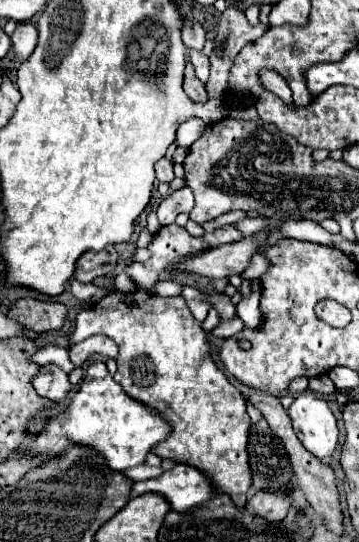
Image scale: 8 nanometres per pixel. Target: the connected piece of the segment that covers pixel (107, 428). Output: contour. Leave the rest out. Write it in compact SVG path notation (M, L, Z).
M93 361L69 407L59 417L47 423L45 431L39 435L39 441L35 441L29 451L33 455L45 453L49 457L55 457L71 443L85 443L89 447L95 447L107 459L109 467L113 467L115 471L125 471L129 467L143 465L147 453L157 443L167 439L169 433L169 421L159 411L129 397L111 377L107 365L103 361Z

